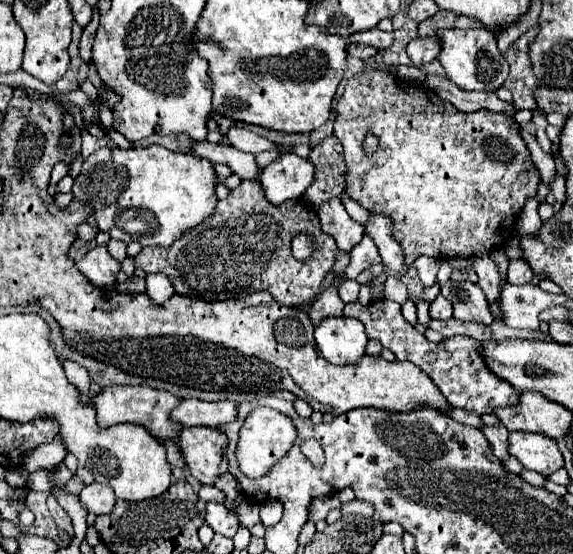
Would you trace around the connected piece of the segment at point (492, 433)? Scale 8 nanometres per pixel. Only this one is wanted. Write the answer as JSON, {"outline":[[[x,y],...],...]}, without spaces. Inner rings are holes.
{"outline":[[[485,426],[483,434],[491,442],[491,448],[499,456],[499,460],[507,460],[509,456],[509,430],[505,426]]]}

